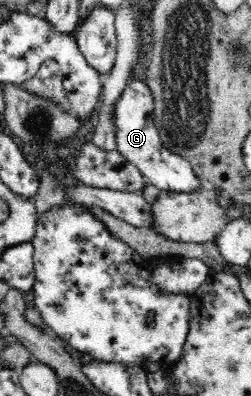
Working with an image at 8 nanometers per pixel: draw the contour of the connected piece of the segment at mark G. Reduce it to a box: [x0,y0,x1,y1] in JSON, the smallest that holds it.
[112,80,199,192]

